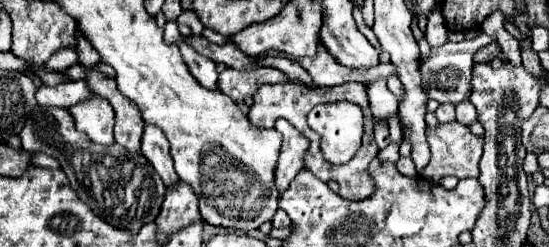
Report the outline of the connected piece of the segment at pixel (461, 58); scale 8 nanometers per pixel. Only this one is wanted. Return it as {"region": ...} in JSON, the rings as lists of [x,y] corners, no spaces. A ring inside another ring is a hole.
{"region":[[[479,32],[477,38],[473,40],[463,40],[463,42],[447,42],[441,48],[433,48],[431,56],[427,60],[421,60],[421,74],[423,74],[423,86],[429,90],[429,96],[439,100],[439,102],[451,102],[459,104],[467,100],[467,94],[471,94],[471,62],[473,54],[493,42],[491,36]]]}

